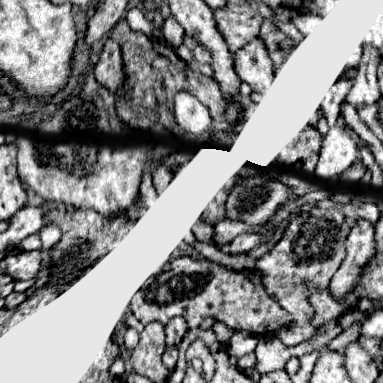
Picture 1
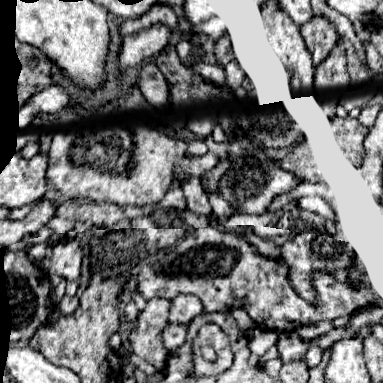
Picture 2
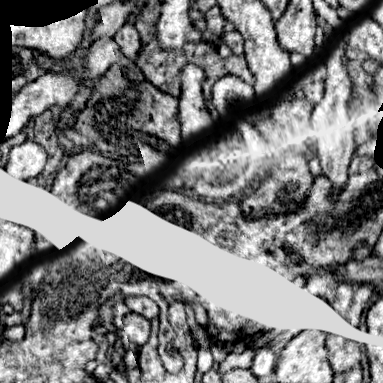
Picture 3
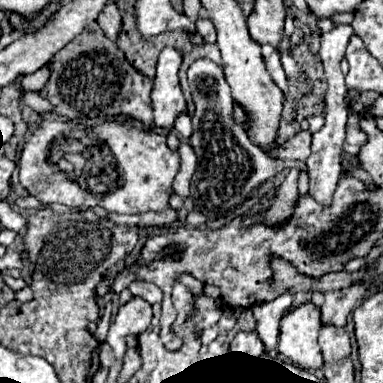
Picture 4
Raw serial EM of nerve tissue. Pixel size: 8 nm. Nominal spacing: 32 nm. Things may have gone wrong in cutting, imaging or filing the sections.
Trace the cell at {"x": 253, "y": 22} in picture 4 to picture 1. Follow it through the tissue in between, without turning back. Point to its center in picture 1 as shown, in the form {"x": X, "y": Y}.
{"x": 253, "y": 65}

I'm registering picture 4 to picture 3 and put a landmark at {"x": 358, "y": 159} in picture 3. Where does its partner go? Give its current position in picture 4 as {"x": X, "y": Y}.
{"x": 344, "y": 184}

